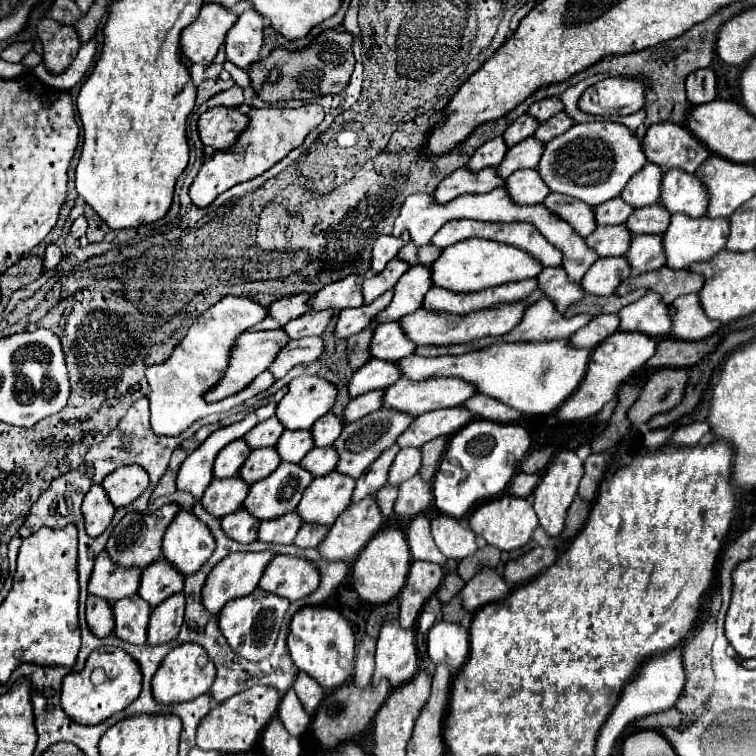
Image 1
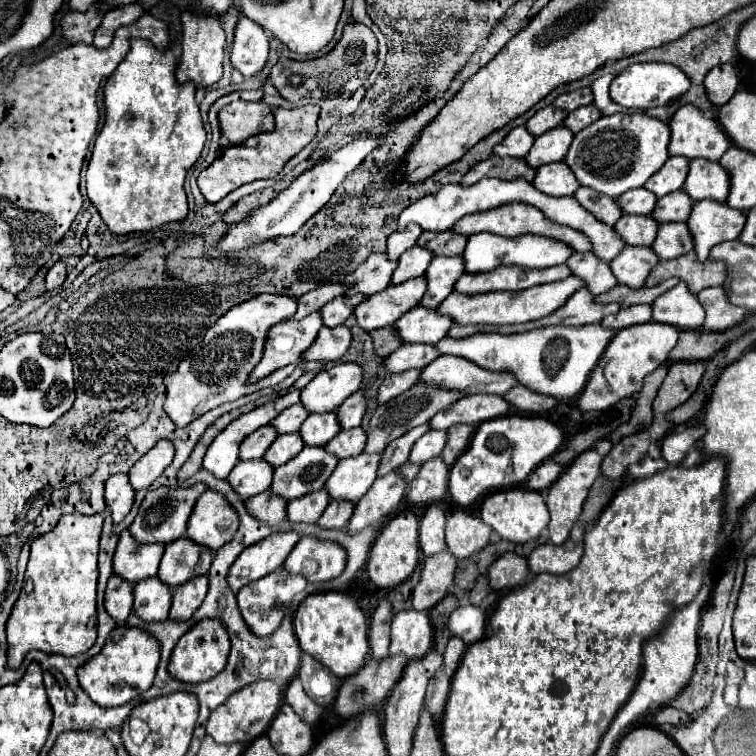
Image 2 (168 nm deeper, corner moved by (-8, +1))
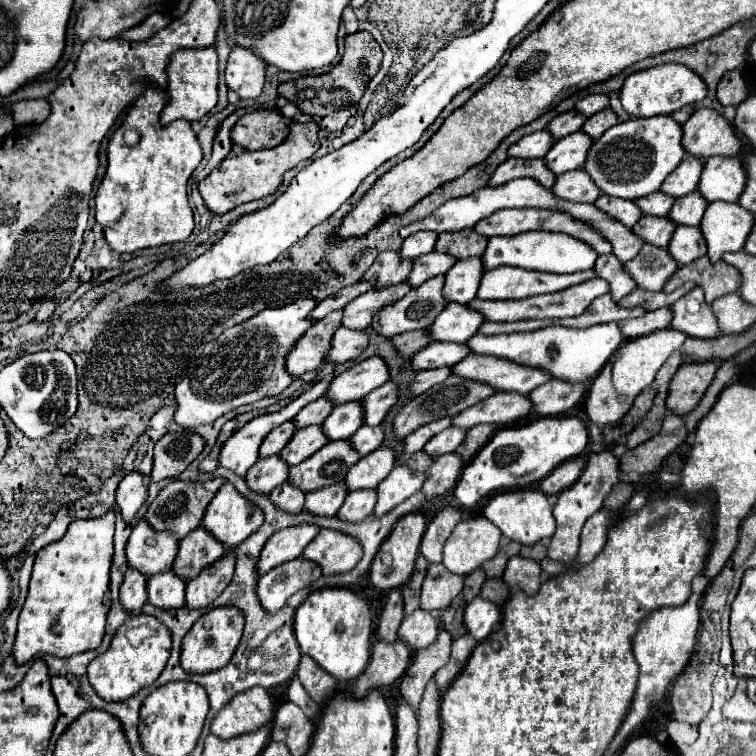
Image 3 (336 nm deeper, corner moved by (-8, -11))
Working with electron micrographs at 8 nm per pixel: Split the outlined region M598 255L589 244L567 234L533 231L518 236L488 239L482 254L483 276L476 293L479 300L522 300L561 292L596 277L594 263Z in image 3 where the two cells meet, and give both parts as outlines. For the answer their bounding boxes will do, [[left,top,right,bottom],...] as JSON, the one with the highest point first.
[[481,231,598,275],[476,267,596,301]]

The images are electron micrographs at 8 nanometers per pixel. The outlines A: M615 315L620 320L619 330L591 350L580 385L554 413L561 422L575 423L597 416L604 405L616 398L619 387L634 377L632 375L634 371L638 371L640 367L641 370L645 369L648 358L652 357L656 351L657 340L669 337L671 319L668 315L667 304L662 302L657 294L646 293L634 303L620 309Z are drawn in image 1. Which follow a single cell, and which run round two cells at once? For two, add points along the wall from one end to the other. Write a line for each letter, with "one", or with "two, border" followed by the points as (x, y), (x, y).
A: two, border (618, 330), (636, 330), (649, 336), (654, 336), (657, 339)

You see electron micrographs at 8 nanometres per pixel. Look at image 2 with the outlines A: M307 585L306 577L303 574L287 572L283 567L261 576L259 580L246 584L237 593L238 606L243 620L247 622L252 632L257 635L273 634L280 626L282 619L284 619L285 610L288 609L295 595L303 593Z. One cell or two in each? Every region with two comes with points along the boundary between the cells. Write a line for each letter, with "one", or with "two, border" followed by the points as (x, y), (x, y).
A: one

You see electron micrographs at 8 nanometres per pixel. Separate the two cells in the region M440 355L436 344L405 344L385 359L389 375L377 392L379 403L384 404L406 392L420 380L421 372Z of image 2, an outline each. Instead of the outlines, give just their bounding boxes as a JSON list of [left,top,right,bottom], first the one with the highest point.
[[385,343,441,375],[377,369,422,404]]

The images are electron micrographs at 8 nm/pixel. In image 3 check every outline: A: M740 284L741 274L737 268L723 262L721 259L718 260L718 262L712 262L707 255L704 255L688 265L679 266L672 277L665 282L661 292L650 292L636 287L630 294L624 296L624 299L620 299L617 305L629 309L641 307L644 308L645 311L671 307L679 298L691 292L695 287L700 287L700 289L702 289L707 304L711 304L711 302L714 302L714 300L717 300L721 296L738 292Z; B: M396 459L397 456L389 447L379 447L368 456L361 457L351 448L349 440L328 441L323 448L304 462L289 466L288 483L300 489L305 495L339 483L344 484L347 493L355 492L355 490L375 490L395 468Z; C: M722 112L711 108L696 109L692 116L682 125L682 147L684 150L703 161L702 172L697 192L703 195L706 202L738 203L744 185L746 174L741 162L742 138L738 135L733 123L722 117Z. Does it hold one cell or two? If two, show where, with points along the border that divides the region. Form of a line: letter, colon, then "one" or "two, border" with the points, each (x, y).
A: two, border (695, 286), (689, 280), (672, 291), (662, 291)
B: two, border (360, 456), (345, 473), (343, 482)
C: two, border (740, 155), (733, 155), (731, 157), (714, 155), (703, 161)

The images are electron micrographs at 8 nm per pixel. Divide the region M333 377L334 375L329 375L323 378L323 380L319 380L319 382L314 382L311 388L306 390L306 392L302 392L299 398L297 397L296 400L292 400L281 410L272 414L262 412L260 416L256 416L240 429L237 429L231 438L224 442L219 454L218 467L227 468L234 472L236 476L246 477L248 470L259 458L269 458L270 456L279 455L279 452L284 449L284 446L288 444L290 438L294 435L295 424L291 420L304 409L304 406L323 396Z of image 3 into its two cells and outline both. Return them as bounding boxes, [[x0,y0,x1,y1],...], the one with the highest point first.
[[218,375,334,477],[259,421,295,458]]

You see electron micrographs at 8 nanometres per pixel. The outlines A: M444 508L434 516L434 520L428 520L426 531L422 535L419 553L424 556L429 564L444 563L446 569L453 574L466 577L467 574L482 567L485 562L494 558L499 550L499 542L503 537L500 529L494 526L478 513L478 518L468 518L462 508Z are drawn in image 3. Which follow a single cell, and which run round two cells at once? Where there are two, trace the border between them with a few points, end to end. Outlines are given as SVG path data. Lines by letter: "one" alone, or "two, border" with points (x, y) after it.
A: two, border (464, 517), (455, 525), (445, 540), (442, 549), (443, 562)

